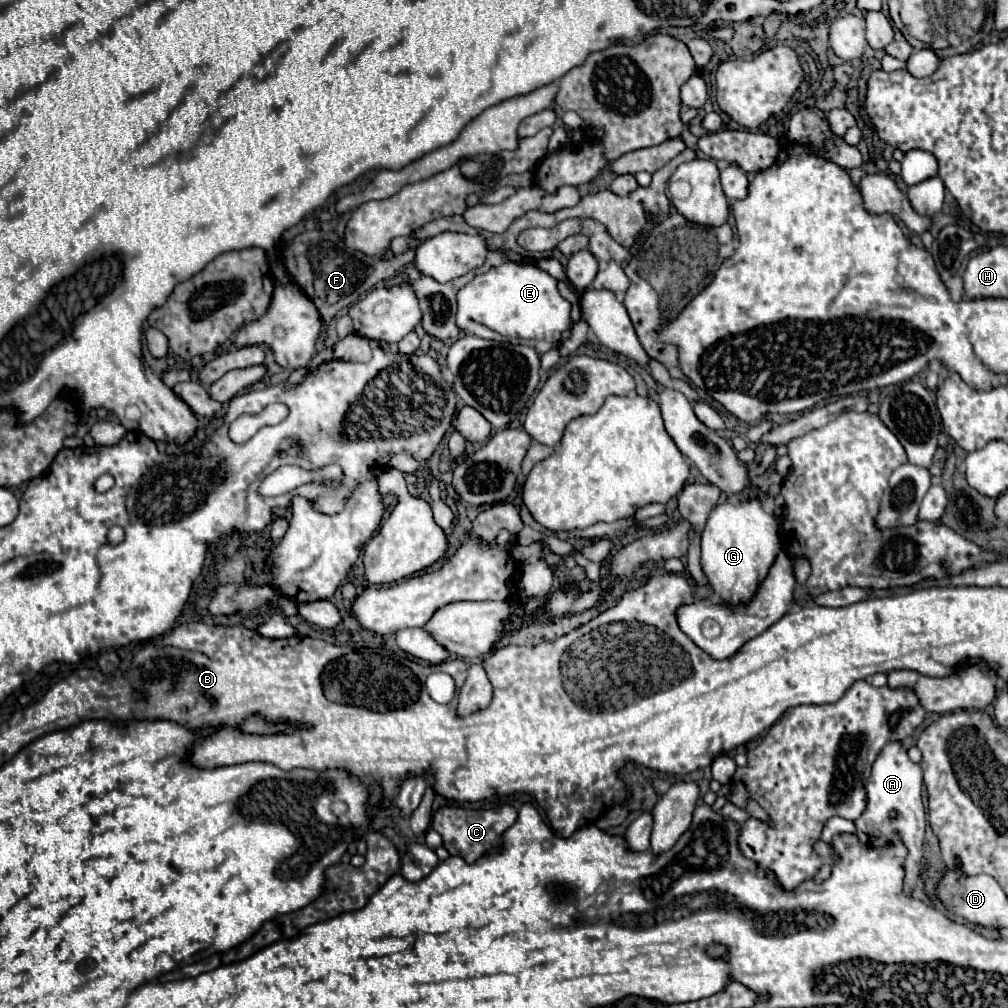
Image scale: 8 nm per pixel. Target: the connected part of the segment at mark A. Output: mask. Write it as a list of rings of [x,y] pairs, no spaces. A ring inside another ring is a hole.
[[[889,741],[879,757],[875,759],[871,767],[871,777],[867,779],[867,811],[855,821],[857,835],[861,843],[883,847],[885,843],[891,843],[893,839],[901,839],[907,849],[909,857],[905,861],[905,891],[911,893],[915,889],[915,883],[919,879],[919,865],[923,859],[923,839],[925,839],[925,809],[923,809],[923,769],[919,763],[913,763],[907,757],[907,751],[903,749],[901,741]],[[889,811],[897,811],[895,819],[889,819]]]

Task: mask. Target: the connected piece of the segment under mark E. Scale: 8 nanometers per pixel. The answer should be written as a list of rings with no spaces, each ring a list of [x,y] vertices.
[[[505,261],[489,273],[477,275],[457,293],[457,325],[465,333],[495,341],[535,347],[541,355],[557,349],[561,333],[571,329],[571,303],[561,297],[557,279],[537,265]]]

